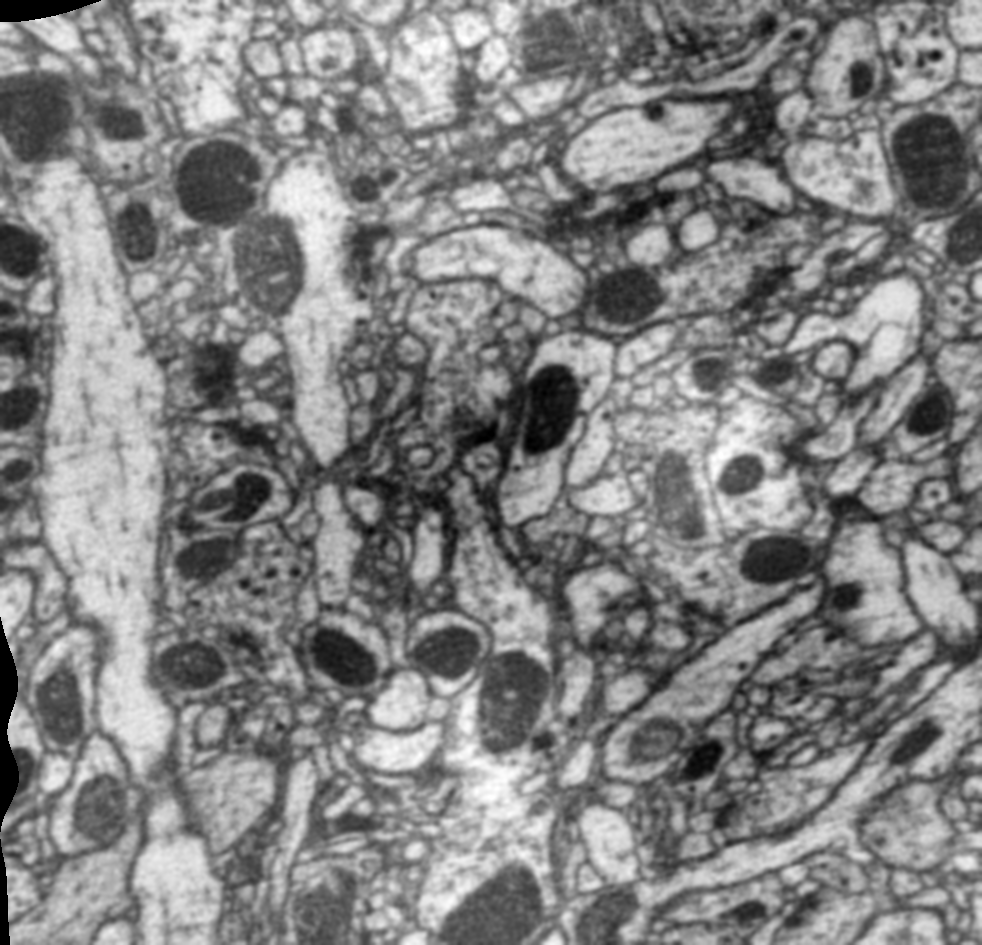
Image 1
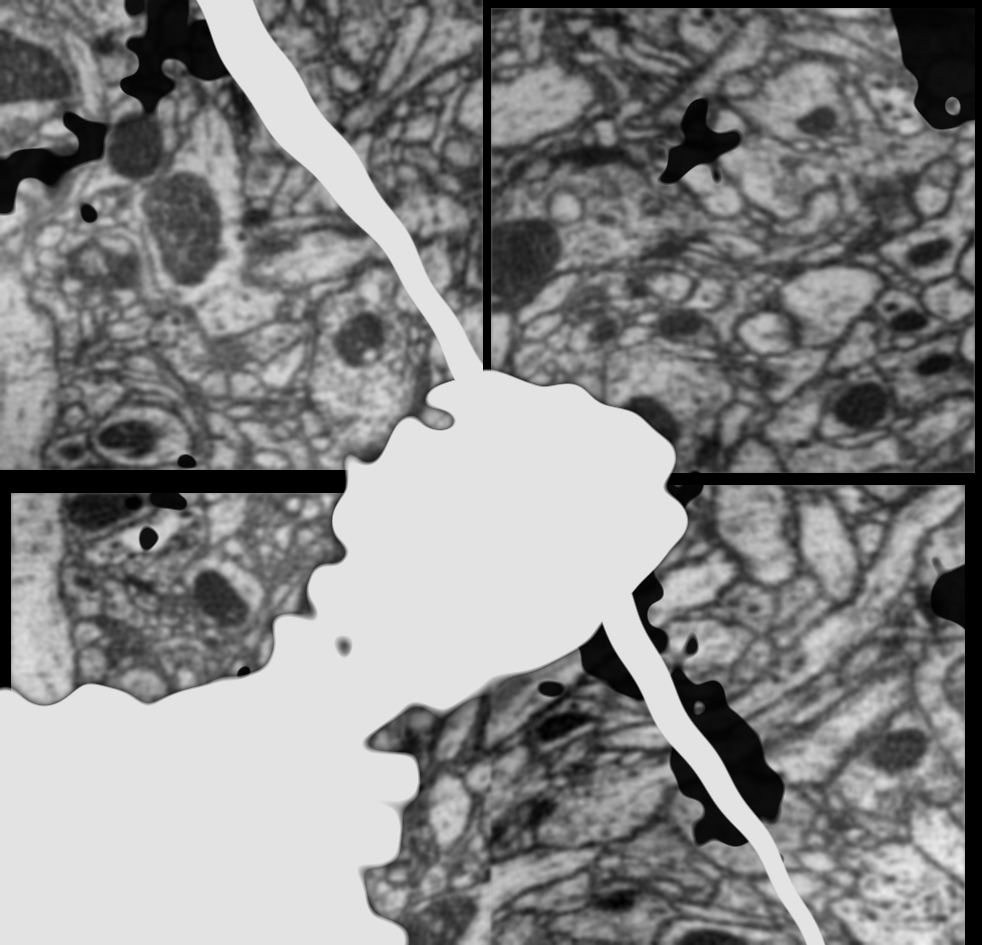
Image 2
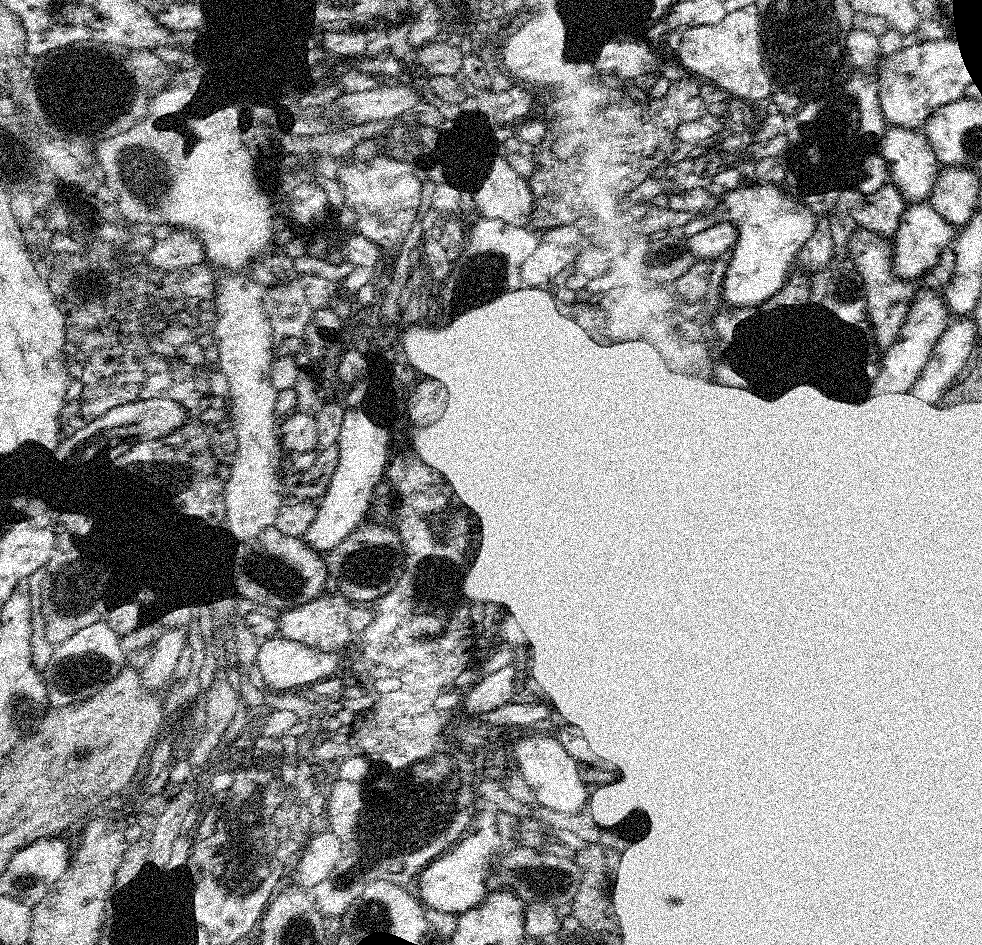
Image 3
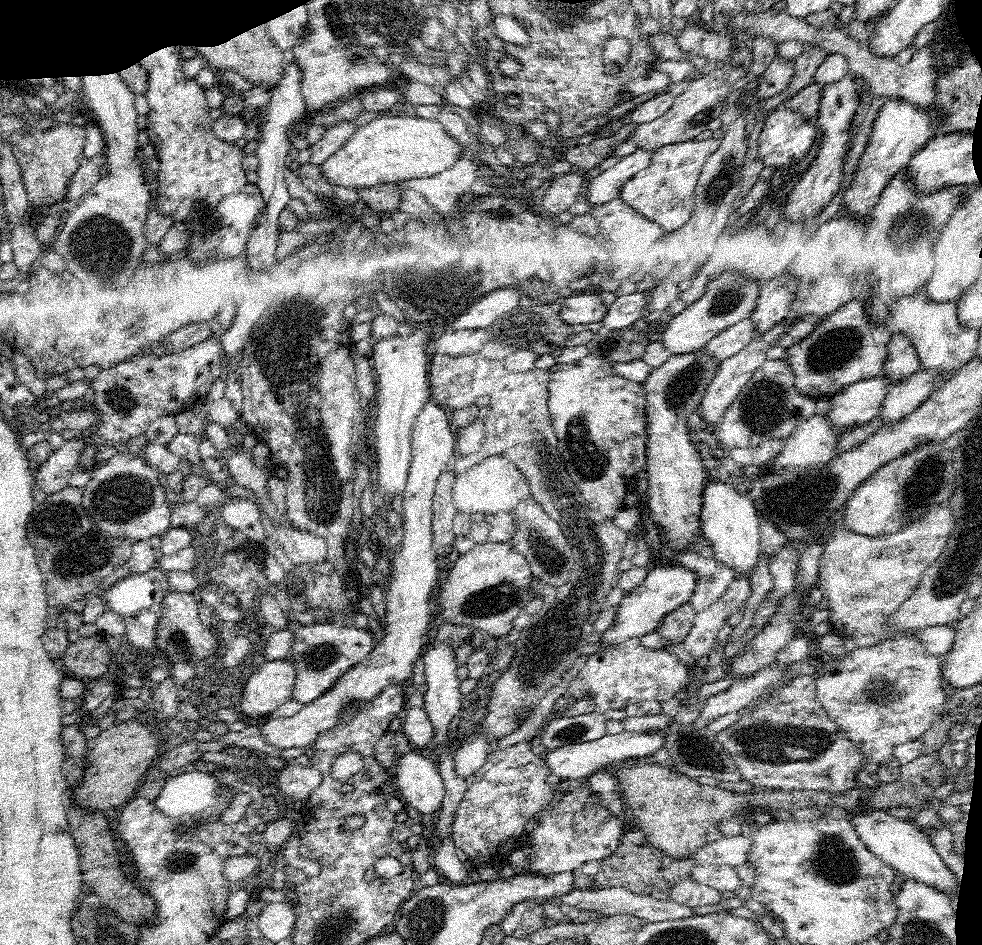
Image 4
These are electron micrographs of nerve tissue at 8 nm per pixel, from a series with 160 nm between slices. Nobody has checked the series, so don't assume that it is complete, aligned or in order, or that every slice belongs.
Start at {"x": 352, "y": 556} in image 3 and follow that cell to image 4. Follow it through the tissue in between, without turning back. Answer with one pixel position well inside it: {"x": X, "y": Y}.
{"x": 321, "y": 653}

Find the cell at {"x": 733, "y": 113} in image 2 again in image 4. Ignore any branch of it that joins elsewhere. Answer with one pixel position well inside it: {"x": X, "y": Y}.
{"x": 606, "y": 186}

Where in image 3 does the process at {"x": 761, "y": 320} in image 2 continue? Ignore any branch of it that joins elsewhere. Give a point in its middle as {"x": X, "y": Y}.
{"x": 706, "y": 247}

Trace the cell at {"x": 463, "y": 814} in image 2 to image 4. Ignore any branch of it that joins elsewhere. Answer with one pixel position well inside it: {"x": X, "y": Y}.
{"x": 418, "y": 783}

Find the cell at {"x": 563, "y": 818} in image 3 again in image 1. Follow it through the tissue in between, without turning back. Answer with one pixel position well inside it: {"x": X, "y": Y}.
{"x": 758, "y": 900}

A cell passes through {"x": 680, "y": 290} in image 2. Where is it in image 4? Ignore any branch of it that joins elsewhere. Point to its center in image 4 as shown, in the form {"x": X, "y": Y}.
{"x": 580, "y": 308}

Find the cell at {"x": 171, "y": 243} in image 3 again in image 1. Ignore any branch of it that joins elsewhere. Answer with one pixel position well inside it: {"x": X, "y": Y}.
{"x": 259, "y": 348}

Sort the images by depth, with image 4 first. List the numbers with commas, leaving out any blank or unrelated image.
4, 2, 1, 3

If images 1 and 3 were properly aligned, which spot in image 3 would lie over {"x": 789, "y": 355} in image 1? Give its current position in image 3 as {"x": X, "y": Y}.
{"x": 683, "y": 227}

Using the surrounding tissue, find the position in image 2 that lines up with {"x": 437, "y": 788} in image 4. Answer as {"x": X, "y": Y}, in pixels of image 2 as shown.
{"x": 460, "y": 782}

